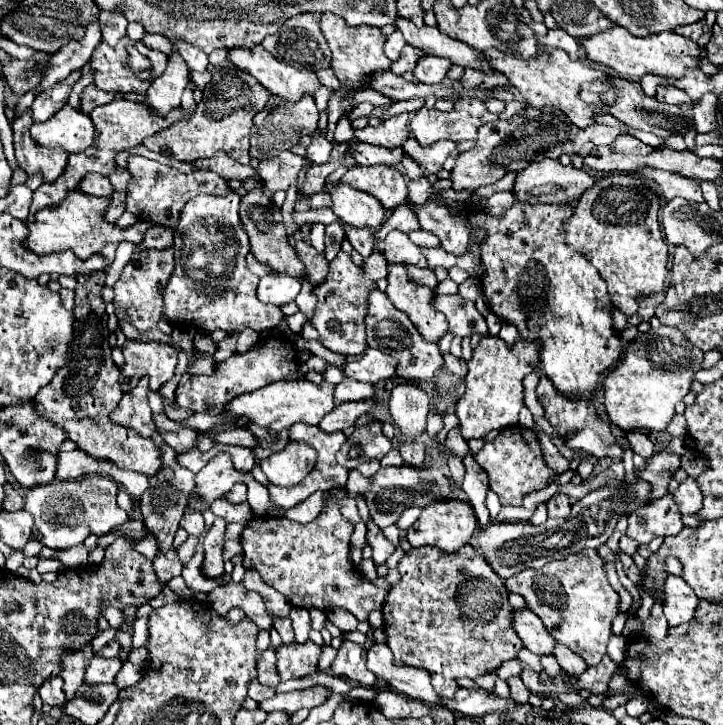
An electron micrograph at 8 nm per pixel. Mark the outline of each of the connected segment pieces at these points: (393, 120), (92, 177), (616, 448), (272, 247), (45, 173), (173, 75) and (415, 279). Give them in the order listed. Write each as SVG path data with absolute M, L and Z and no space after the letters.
M400 113L400 115L390 117L388 121L384 121L378 127L368 125L364 129L354 129L354 139L370 143L370 145L382 145L388 149L402 147L404 141L410 137L408 123L410 123L410 115Z
M90 173L88 177L84 177L84 181L80 183L80 191L86 195L94 195L94 197L112 197L112 185L108 177L100 177L98 173Z
M584 427L582 431L578 431L572 439L568 439L566 445L568 445L570 449L590 451L590 453L596 455L598 459L602 459L602 457L622 458L624 455L624 449L618 443L614 443L610 446L604 445L604 443L600 441L600 437L598 437L592 429L588 429L588 427Z
M252 189L248 191L244 197L242 197L242 203L240 203L240 217L242 217L242 223L244 223L244 231L248 233L250 241L252 241L252 255L270 267L268 275L288 275L288 277L294 277L302 283L302 291L298 293L296 297L296 305L300 307L300 311L310 319L316 311L316 295L312 293L314 291L314 283L310 283L306 279L306 269L304 269L304 263L300 261L296 249L288 243L288 237L286 237L286 229L282 225L282 215L280 215L280 209L274 207L272 199L268 193L260 191L260 189Z
M30 111L20 113L20 117L14 121L14 147L16 147L16 159L20 167L32 177L42 175L44 181L52 183L56 181L68 163L68 153L60 153L60 149L44 149L42 145L36 145L28 133L32 125Z
M172 53L168 57L166 71L152 81L150 89L146 91L146 103L158 115L166 115L172 109L180 107L180 97L190 81L190 69L180 57L180 53Z
M406 265L406 273L410 275L408 279L410 279L412 283L426 285L426 287L430 287L430 289L434 289L434 287L438 285L436 275L434 275L434 271L430 271L430 269L420 269L420 267L416 267L416 265Z

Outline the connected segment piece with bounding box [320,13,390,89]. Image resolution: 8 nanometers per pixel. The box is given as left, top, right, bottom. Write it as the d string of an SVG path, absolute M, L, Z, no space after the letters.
M322 13L322 21L320 21L320 29L332 49L332 69L336 73L336 77L348 85L348 87L360 87L360 77L364 77L364 73L372 73L376 69L390 69L390 61L386 59L382 47L386 37L382 35L380 29L376 27L350 27L346 25L346 21L334 13Z

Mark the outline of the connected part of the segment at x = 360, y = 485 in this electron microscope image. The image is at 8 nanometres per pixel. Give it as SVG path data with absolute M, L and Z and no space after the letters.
M350 471L350 477L348 477L348 483L346 483L346 491L348 491L348 497L356 499L358 495L364 497L364 493L370 489L370 483L366 477L362 477L358 471Z

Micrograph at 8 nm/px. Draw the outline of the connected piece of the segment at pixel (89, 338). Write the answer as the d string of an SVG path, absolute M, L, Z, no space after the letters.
M96 271L92 275L80 275L76 277L76 303L74 303L74 315L76 315L76 341L72 341L72 353L68 357L68 365L56 373L56 377L40 389L40 393L34 397L38 405L38 413L60 425L68 431L68 437L78 443L82 451L96 459L108 459L116 463L122 469L138 471L148 477L152 473L158 473L162 463L162 451L160 445L154 439L144 439L140 433L128 427L120 427L110 421L110 411L118 405L122 397L120 389L120 369L112 361L112 349L108 345L108 317L104 311L102 301L102 289L104 289L106 273Z

